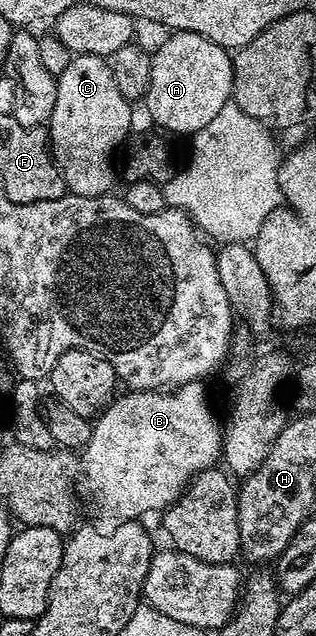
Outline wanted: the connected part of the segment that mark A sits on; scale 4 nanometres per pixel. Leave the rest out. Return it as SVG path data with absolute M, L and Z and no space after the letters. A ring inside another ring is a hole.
M173 31L151 56L151 83L143 98L149 117L169 133L194 135L222 110L233 96L233 58L230 50L198 33Z

